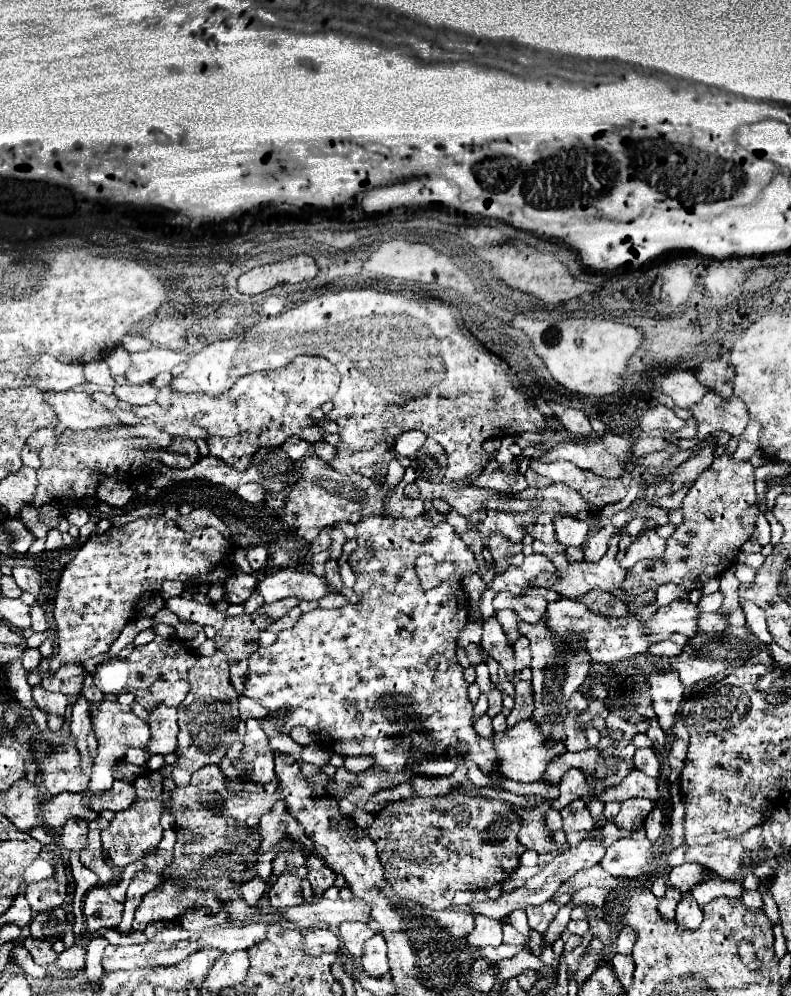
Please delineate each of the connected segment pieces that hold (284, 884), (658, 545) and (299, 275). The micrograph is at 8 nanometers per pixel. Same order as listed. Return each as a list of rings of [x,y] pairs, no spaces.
[[[279,875],[275,885],[269,889],[269,905],[273,909],[287,909],[303,903],[303,897],[299,893],[301,879],[295,875]]]
[[[645,529],[639,539],[631,543],[631,547],[625,553],[625,559],[619,563],[623,569],[631,569],[635,563],[643,559],[661,559],[665,553],[665,539],[661,539],[655,529]]]
[[[297,255],[287,261],[255,267],[255,269],[243,273],[237,281],[237,289],[239,289],[239,293],[245,293],[245,295],[257,295],[257,293],[269,291],[281,283],[309,281],[315,275],[317,275],[317,263],[313,261],[313,257]]]

